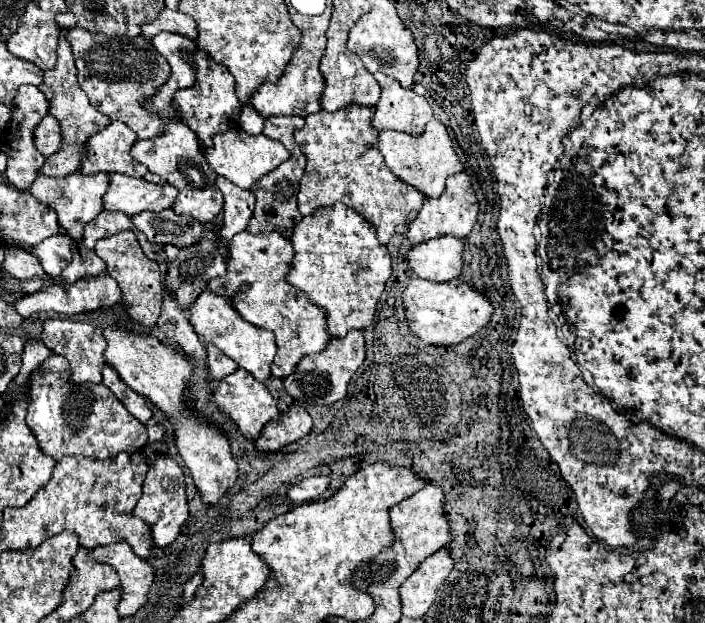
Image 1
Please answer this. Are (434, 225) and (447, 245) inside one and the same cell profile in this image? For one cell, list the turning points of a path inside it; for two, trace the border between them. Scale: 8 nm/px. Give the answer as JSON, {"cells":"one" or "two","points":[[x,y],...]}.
{"cells":"two","points":[[411,245],[421,244],[422,242],[427,242],[431,239],[441,238],[445,235],[461,237],[461,239],[463,240]]}

